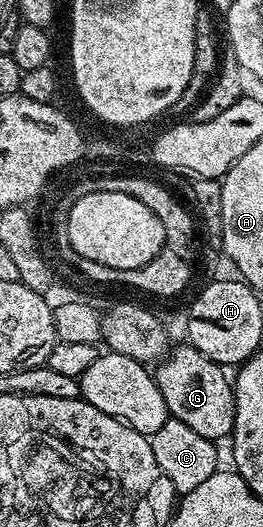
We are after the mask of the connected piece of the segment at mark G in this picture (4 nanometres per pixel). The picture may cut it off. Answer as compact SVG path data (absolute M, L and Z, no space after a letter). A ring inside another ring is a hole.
M188 345L174 346L155 367L159 393L163 393L163 401L167 401L170 416L195 429L199 437L214 441L228 440L235 425L235 397L233 383L230 376L229 379L225 376L225 371L222 364L211 361L199 353L199 349Z

